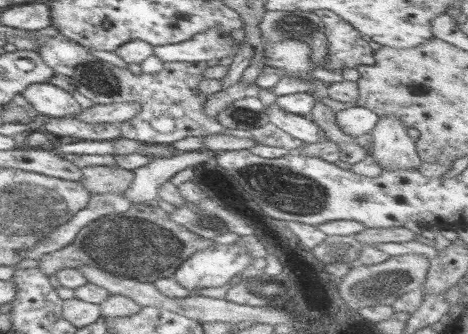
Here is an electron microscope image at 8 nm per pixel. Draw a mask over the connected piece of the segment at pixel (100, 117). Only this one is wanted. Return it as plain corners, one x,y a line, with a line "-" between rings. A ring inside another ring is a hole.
139,102
97,104
89,108
83,108
78,113
75,113
75,119
85,122
85,124
107,124
107,122
119,124
129,120
139,110
141,110

